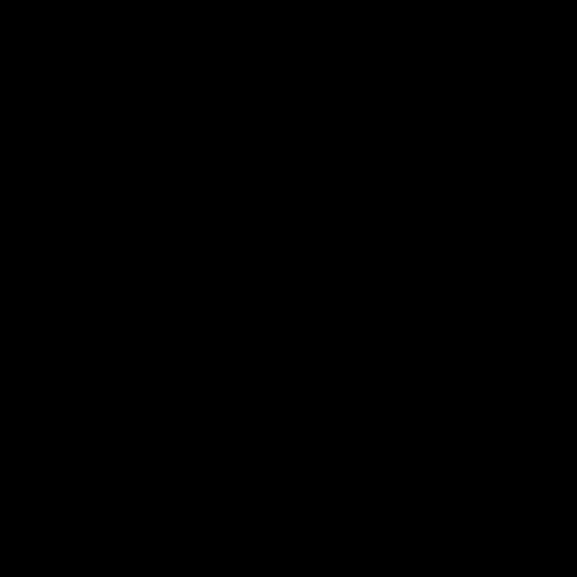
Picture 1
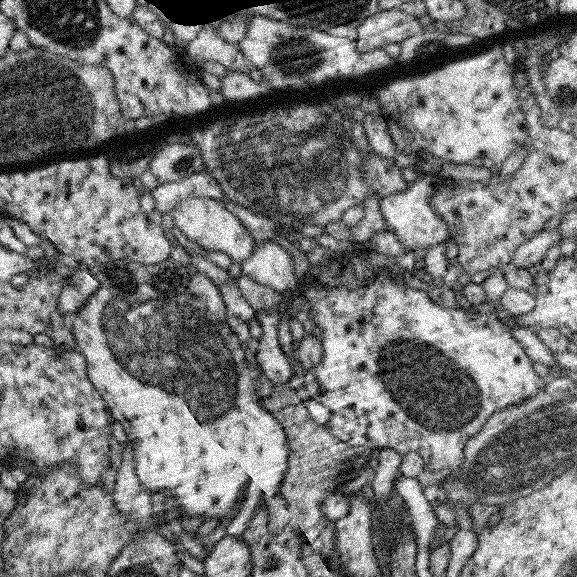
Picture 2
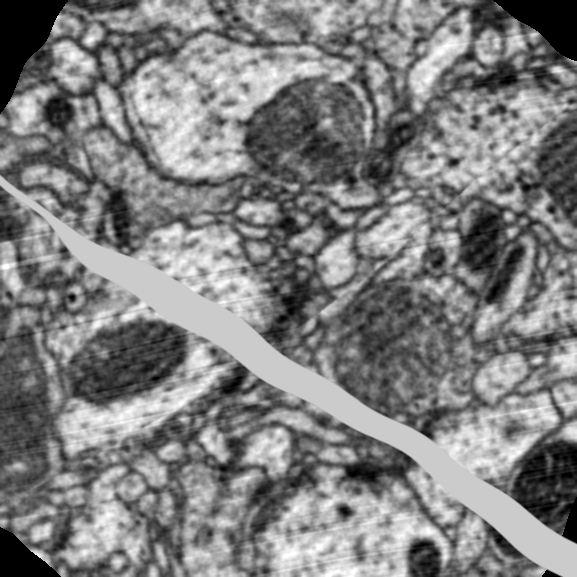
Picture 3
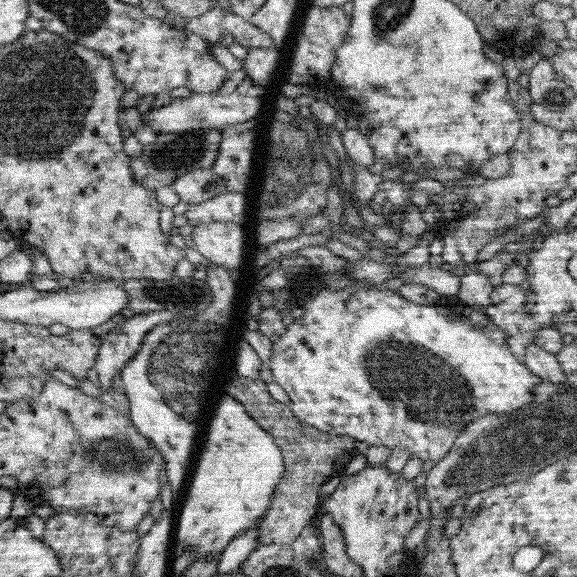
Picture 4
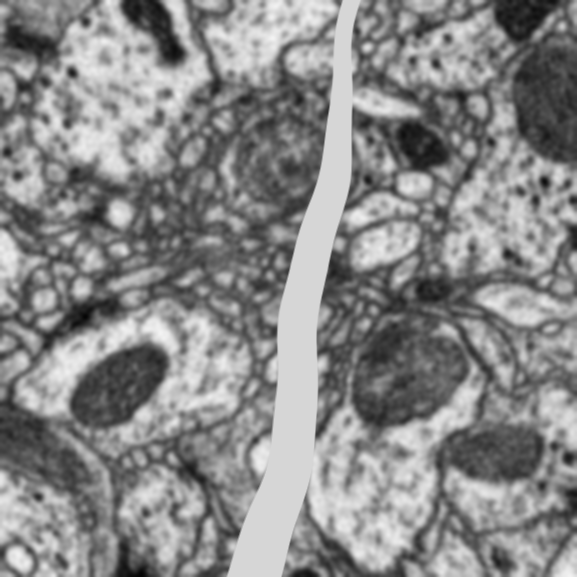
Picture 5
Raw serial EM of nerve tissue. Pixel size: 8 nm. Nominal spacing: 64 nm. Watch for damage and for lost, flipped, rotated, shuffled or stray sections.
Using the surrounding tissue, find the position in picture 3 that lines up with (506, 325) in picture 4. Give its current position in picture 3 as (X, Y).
(105, 474)

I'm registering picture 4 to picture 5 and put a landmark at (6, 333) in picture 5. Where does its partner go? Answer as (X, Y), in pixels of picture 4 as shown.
(553, 333)

